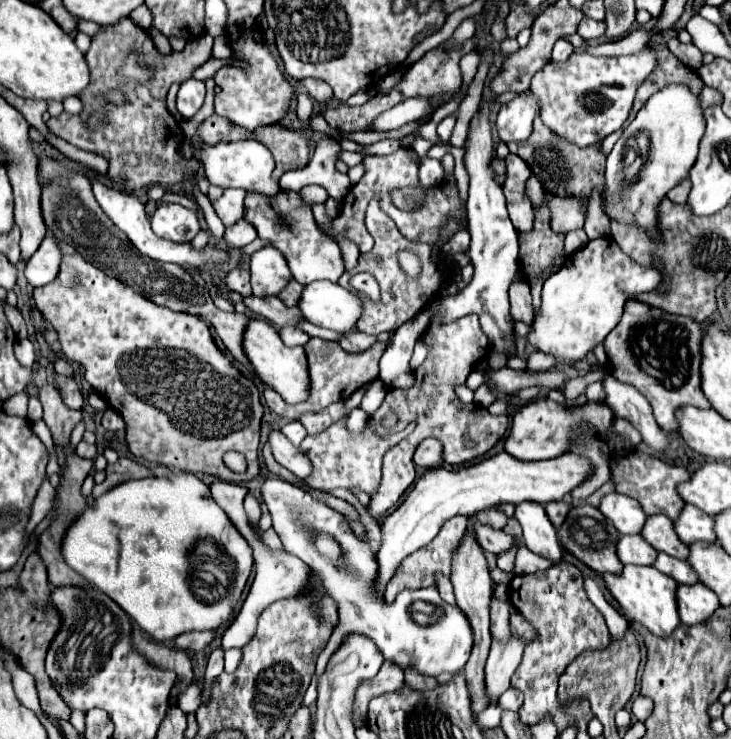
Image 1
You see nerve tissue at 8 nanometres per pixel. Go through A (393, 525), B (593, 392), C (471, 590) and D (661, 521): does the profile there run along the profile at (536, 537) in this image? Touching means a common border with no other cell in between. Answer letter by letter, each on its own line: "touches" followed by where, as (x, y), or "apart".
A: touches (530, 501)
B: apart
C: apart
D: apart

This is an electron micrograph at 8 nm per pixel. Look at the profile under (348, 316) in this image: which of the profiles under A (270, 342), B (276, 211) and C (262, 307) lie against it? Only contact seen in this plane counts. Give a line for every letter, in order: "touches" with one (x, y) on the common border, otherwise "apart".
A: apart
B: touches (321, 279)
C: touches (299, 310)

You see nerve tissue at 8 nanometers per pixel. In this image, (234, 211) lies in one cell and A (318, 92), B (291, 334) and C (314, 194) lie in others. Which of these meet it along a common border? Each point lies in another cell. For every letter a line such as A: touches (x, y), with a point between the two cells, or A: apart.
A: apart
B: apart
C: apart

